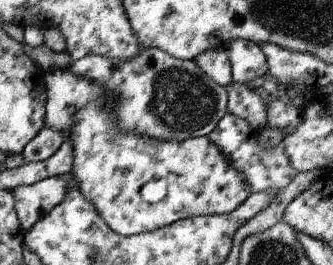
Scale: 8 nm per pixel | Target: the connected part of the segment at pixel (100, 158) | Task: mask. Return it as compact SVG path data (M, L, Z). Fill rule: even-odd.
M49 69L45 74L46 83L46 102L45 102L45 126L61 131L66 135L70 135L68 140L72 146L72 165L69 172L73 179L77 181L77 190L94 206L98 215L106 222L106 224L121 236L131 236L147 231L170 225L179 219L191 218L199 215L226 215L228 212L234 211L239 205L243 204L249 198L250 186L246 181L246 177L242 172L236 171L235 167L227 160L227 157L213 144L206 136L193 137L182 140L182 142L174 141L173 139L156 139L147 135L133 134L121 132L118 125L115 124L116 114L114 106L115 99L111 93L108 93L107 88L102 87L94 80L76 76L75 73L69 72L67 69ZM149 180L165 180L167 182L167 194L165 198L161 198L157 204L149 204L143 202L143 198L139 196L139 190L145 182Z

